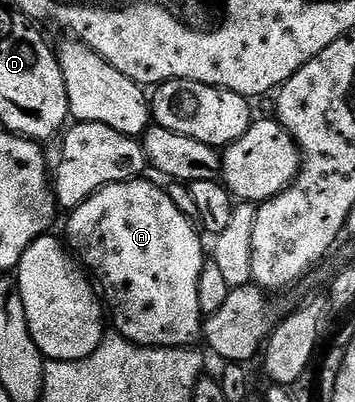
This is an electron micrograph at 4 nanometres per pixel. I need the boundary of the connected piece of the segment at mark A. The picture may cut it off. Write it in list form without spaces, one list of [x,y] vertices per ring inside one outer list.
[[[147,178],[110,184],[68,216],[66,243],[89,273],[118,335],[144,348],[186,348],[194,345],[198,336],[200,339],[205,328],[205,317],[197,302],[205,263],[203,244],[196,225],[173,206],[173,198],[166,190],[150,184]]]

